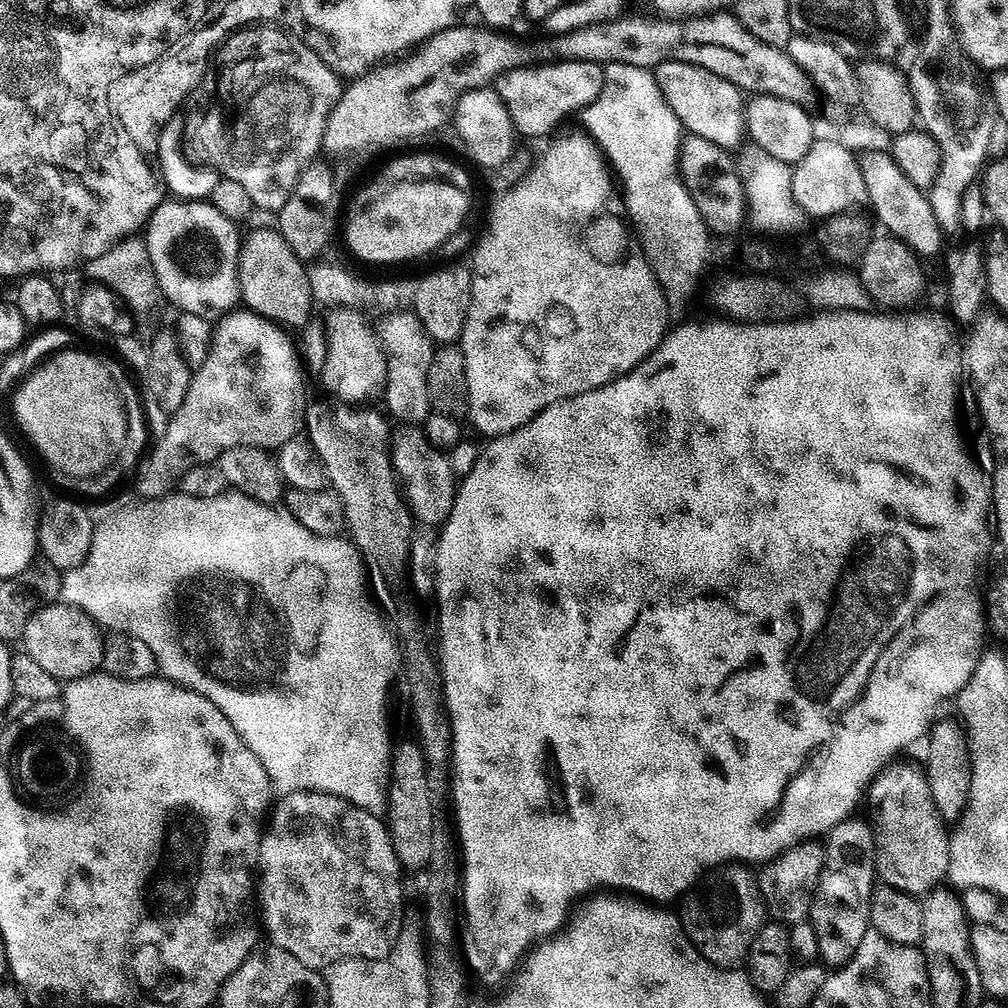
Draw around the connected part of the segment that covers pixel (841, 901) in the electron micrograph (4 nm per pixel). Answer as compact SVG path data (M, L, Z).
M856 814L846 817L826 834L826 839L823 841L824 865L818 878L816 893L812 899L810 923L814 928L814 933L817 934L819 959L832 970L841 968L852 957L854 950L858 950L858 942L862 942L862 938L866 938L866 934L870 931L868 902L872 899L873 891L878 884L876 834L869 821L867 824L866 821L859 820L858 817L859 815Z

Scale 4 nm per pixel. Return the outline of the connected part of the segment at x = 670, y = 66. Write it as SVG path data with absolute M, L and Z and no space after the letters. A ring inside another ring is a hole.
M677 60L662 62L654 71L662 98L666 98L670 110L674 110L685 133L710 138L710 142L729 150L741 147L740 139L746 136L746 100L740 89L702 66Z

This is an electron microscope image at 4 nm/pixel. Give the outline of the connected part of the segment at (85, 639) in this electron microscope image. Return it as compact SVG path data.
M57 602L46 604L34 613L26 622L22 637L23 651L40 663L54 678L61 682L76 680L80 676L91 676L100 668L100 659L104 649L102 629L87 612L75 604Z

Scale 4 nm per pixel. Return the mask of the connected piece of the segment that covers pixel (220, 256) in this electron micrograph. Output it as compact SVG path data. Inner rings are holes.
M168 198L165 204L164 201L157 203L146 225L146 243L163 299L177 304L181 313L223 314L235 309L241 303L238 262L242 243L242 232L236 228L239 228L237 221L222 214L222 210L218 210L208 200Z

